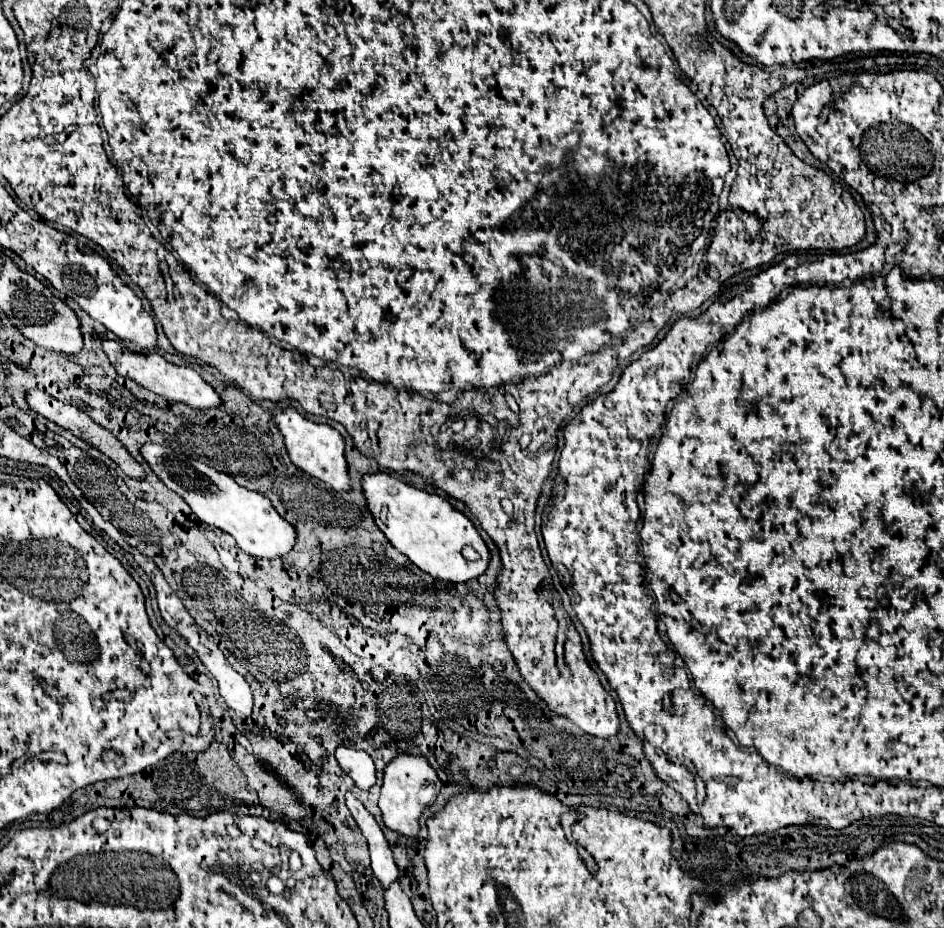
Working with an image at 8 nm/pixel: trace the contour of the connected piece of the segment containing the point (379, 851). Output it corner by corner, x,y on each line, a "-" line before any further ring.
351,792
347,794
347,808
351,810
357,826
361,828
361,832
369,844
371,868
373,868
375,876
379,878
383,888
389,888
389,884
399,878
399,868
393,860
393,852
389,848
389,842
387,842
383,830
379,828
373,814

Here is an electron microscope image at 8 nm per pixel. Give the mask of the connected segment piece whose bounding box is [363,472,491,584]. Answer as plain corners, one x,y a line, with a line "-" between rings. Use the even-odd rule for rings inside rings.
383,472
363,476
363,492
371,514
387,540
433,578
457,584
479,578
489,568
491,552
487,544
475,530
473,522
453,508
447,498
407,486

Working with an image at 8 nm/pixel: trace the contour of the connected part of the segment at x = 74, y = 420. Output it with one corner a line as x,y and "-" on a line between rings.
29,390
29,394
27,394
27,404
29,404
29,408
31,410
35,410
35,412
39,412
41,416
45,416
47,420
51,420
51,422
55,422
55,424
59,424
59,426
63,426
63,428
67,428
67,430
71,430
77,438
81,438
81,440
85,440
85,442
89,442
91,446
95,446
97,450
101,450
103,454
107,454
111,460
115,460
115,464
127,474
127,476
131,476
131,478
139,478
139,480
143,480
145,478
145,470
141,468
141,464
129,454
129,450
117,440
117,436
115,434
111,434
111,430
107,430
107,428
103,428
101,424
97,424
95,420
91,420
85,412
81,412
81,410
77,410
75,406
71,406
71,404
65,404
65,402
59,402
59,400
55,400
55,398
51,398
49,394
45,394
45,392
39,392
39,390

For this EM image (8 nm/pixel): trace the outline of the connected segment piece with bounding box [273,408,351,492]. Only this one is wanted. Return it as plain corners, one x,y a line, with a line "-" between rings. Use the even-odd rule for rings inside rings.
285,408
285,410
277,412
273,418
275,418
275,422
281,428
281,434
285,438
289,458
299,470
323,480
325,484
329,484
337,492
349,492
351,490
349,464
345,460
345,440
339,434
339,430
331,428
329,424
315,424
315,422
303,418
293,408

